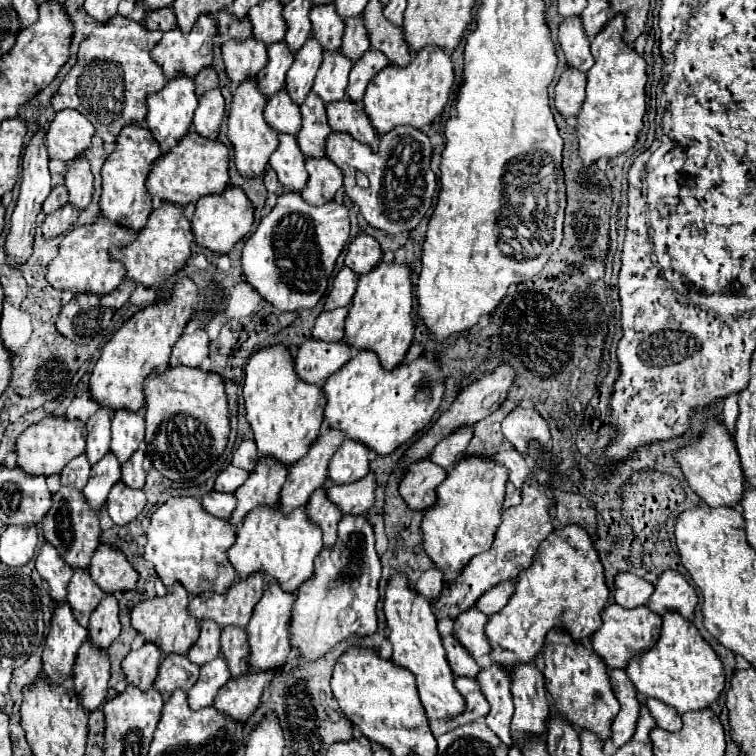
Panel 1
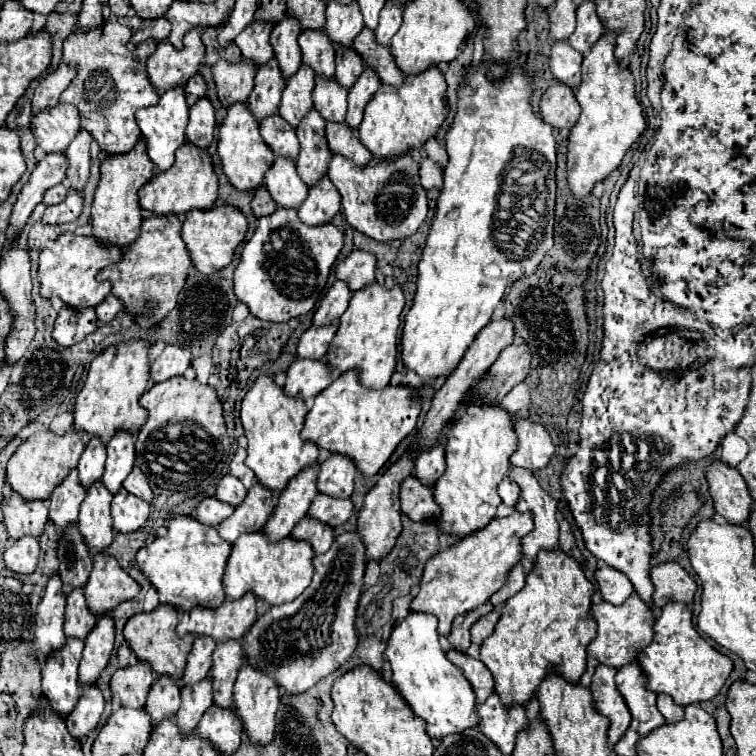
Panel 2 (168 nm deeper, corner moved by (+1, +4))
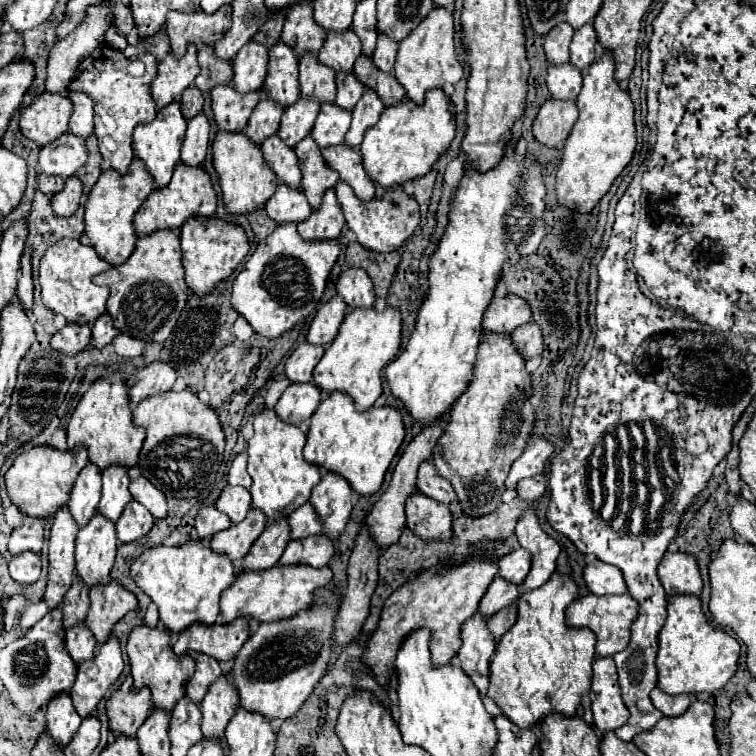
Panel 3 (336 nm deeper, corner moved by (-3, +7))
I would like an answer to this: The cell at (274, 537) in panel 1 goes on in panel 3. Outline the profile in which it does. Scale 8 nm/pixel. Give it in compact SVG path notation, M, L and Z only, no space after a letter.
M276 564L274 568L270 570L262 570L262 572L256 572L256 574L238 574L234 584L222 592L222 598L220 598L220 618L218 618L218 624L228 624L228 622L234 622L236 618L254 618L258 622L278 622L282 618L292 618L294 614L298 614L300 610L308 610L310 606L314 606L316 602L316 596L314 592L318 588L326 588L332 580L332 572L330 568L310 568L310 566L280 566Z

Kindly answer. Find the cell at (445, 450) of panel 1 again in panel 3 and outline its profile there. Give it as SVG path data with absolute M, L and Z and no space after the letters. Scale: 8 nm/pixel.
M422 462L420 470L418 470L418 490L442 504L456 504L458 498L454 498L454 490L450 486L450 482L446 482L440 474L436 474L434 464L432 462Z

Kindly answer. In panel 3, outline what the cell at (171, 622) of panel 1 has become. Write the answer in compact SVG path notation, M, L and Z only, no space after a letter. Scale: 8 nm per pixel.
M162 626L134 628L126 642L126 652L130 658L130 672L134 678L132 688L134 690L140 690L142 686L148 688L152 694L152 708L172 712L176 702L184 696L186 682L194 676L194 660L190 656L182 656L182 658L174 656L170 648L170 632L166 632Z

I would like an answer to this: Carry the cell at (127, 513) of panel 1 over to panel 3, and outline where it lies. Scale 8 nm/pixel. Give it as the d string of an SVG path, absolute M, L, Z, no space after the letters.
M132 500L122 516L116 522L116 532L118 532L118 544L130 544L142 536L146 536L150 532L150 528L154 526L154 518L150 516L150 512L136 500Z

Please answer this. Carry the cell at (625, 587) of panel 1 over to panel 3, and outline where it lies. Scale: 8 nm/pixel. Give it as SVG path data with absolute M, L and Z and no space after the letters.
M592 560L584 566L584 582L592 594L604 596L604 594L624 594L626 584L622 572L612 566L604 564L600 560Z

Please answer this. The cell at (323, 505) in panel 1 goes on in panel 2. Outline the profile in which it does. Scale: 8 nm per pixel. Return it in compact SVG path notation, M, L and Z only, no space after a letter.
M304 517L292 529L292 537L306 539L312 545L314 553L320 555L326 553L334 543L334 529L330 525L322 525L322 521L310 521L310 517Z

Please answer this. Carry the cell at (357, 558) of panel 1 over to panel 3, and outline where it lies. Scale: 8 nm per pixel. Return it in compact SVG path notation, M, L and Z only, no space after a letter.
M318 590L316 596L318 604L310 610L302 610L298 616L288 620L262 624L236 654L234 666L228 672L228 682L236 688L244 710L262 714L268 720L286 720L294 716L312 694L330 660L334 616L342 598L334 596L332 590Z

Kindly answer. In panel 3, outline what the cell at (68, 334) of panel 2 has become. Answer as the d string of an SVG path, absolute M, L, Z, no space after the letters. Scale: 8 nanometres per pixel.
M66 324L60 332L52 336L52 348L64 356L74 356L90 344L90 326L86 324Z

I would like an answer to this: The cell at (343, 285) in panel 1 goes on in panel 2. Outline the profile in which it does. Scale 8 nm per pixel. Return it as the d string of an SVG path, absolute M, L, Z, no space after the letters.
M336 281L328 293L322 297L316 313L314 313L314 325L330 325L346 311L348 301L352 297L352 291L346 283Z

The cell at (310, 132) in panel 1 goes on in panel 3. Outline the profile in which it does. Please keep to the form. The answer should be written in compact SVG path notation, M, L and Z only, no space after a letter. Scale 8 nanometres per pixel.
M312 136L304 138L294 148L294 152L298 156L298 166L302 170L302 192L308 200L310 208L318 210L318 206L322 202L322 194L336 186L338 174L326 166Z

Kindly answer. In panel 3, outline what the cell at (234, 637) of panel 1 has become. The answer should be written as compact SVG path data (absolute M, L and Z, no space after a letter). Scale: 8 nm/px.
M220 676L208 690L206 698L200 704L202 710L202 734L204 738L218 740L222 738L230 718L238 708L236 688L228 684L226 676Z

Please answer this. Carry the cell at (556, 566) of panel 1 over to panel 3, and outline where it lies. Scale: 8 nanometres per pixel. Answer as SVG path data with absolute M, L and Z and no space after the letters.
M554 574L544 586L530 590L518 600L518 620L516 624L498 640L494 660L490 664L490 688L488 698L492 698L502 714L514 722L518 728L532 728L548 714L576 716L582 706L582 694L588 692L594 664L594 644L596 636L590 630L568 628L564 620L564 610L570 602L578 598L578 586L570 576Z

